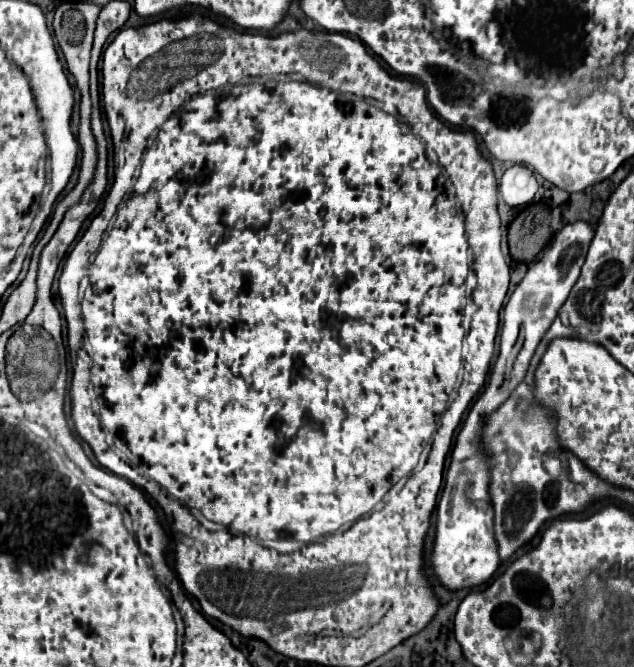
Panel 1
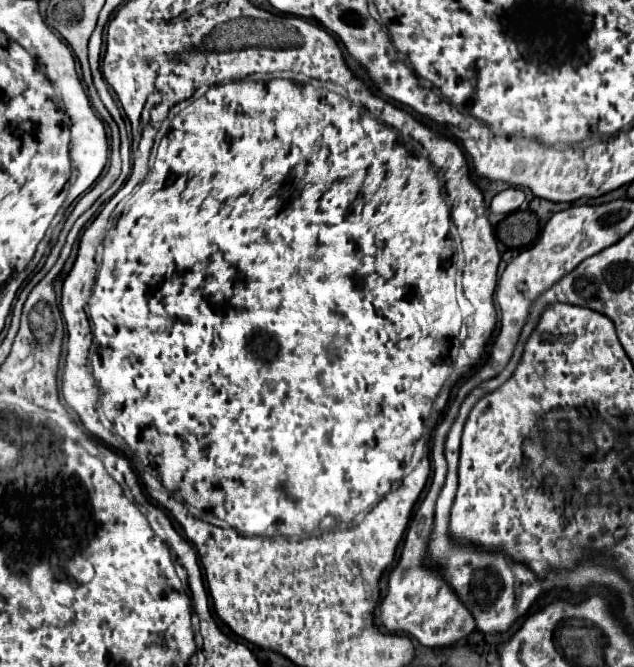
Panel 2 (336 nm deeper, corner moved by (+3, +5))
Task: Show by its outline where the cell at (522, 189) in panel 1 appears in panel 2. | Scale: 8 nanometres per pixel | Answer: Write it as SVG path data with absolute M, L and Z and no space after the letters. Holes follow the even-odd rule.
M505 189L501 193L497 193L491 201L491 213L503 213L503 215L509 215L513 211L517 211L521 207L521 203L525 201L525 193L521 189Z

